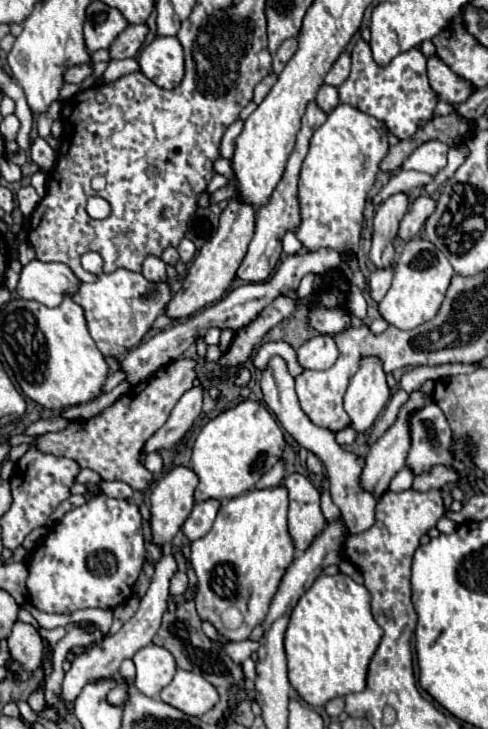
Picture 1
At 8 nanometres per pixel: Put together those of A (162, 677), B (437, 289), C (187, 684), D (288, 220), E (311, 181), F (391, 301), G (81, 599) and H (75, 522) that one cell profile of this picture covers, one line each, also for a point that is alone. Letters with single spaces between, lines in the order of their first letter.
A
B F
C
D
E
G H

